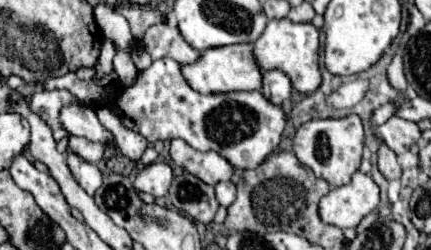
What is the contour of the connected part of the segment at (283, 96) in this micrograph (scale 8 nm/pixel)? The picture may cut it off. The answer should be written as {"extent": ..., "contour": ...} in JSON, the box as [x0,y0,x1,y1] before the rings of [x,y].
{"extent":[261,70,291,106],"contour":[[[269,70],[263,74],[261,94],[275,106],[281,106],[291,96],[291,82],[281,70]]]}

